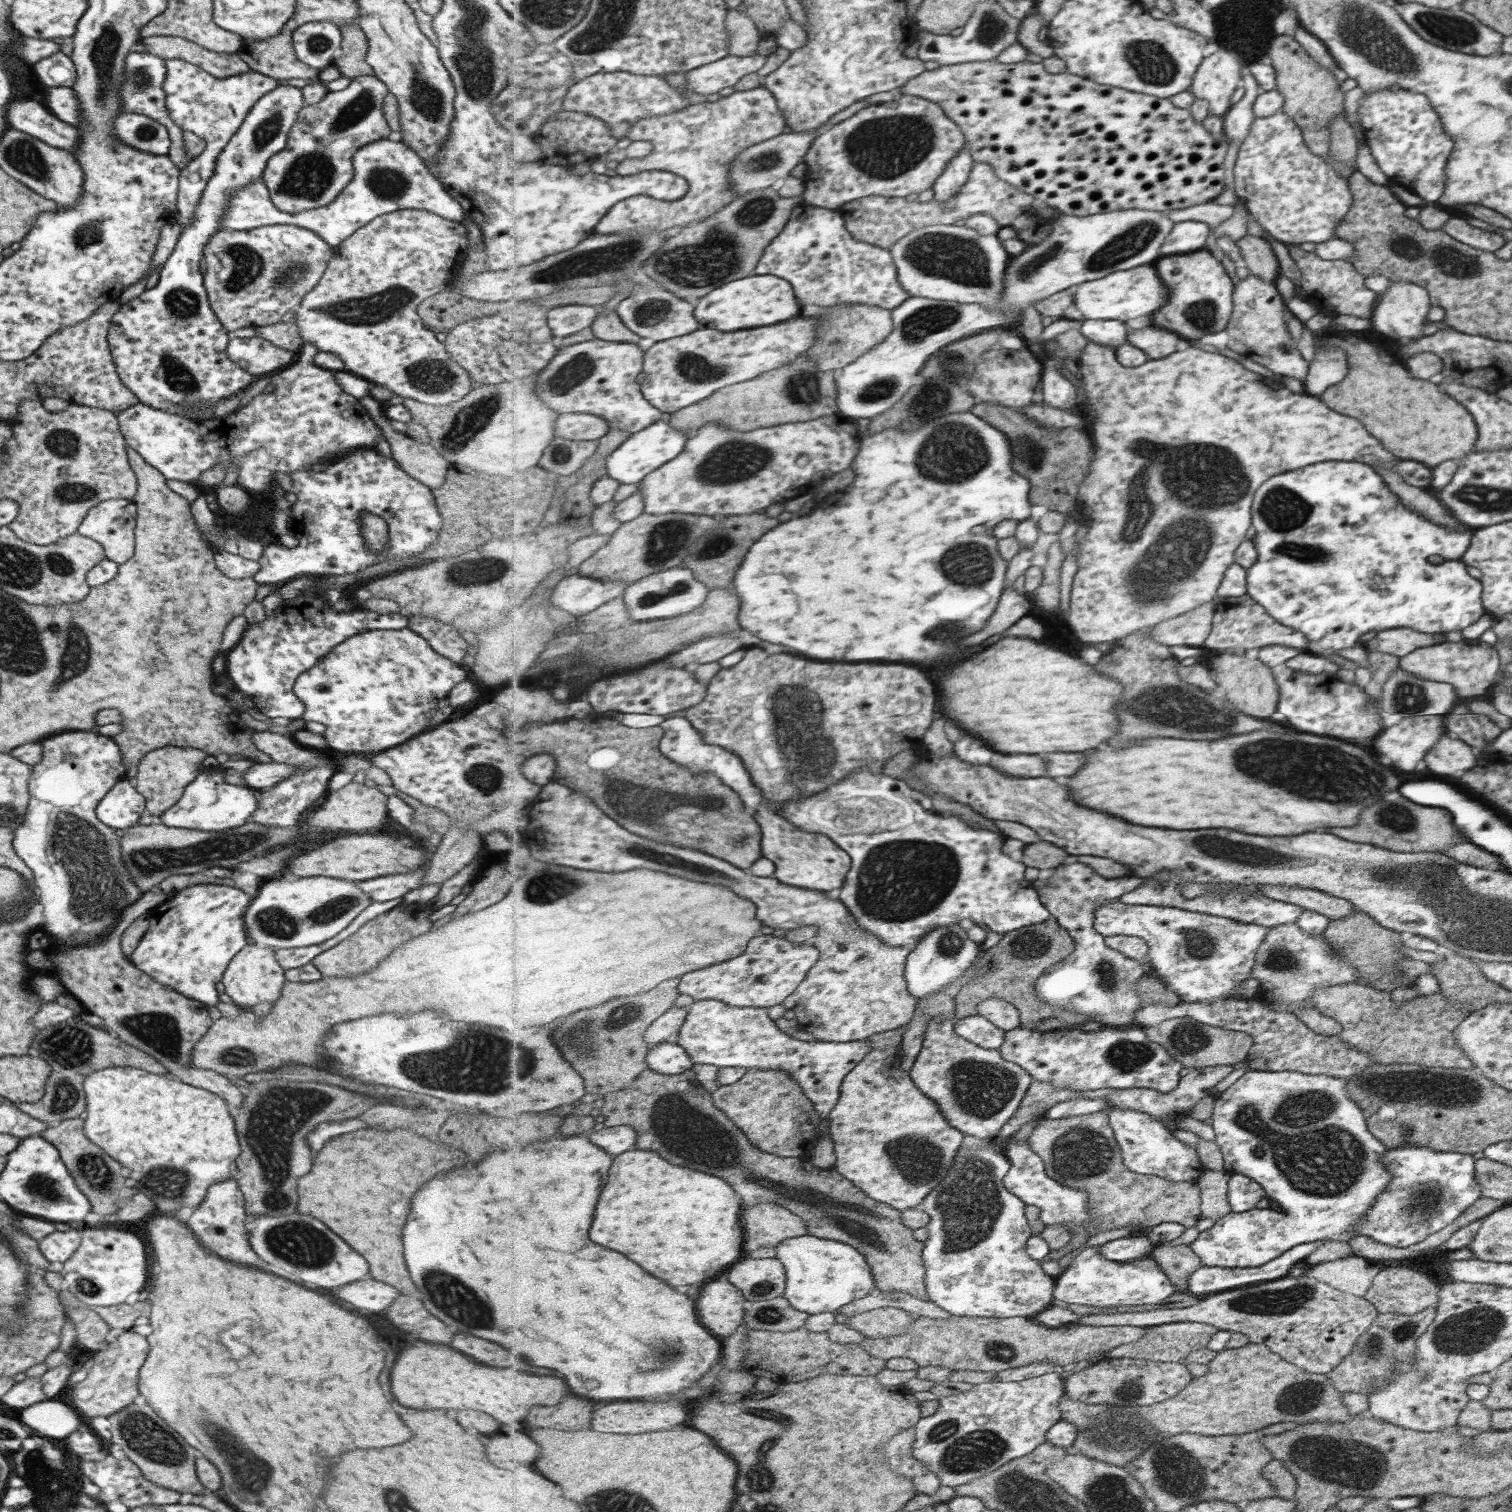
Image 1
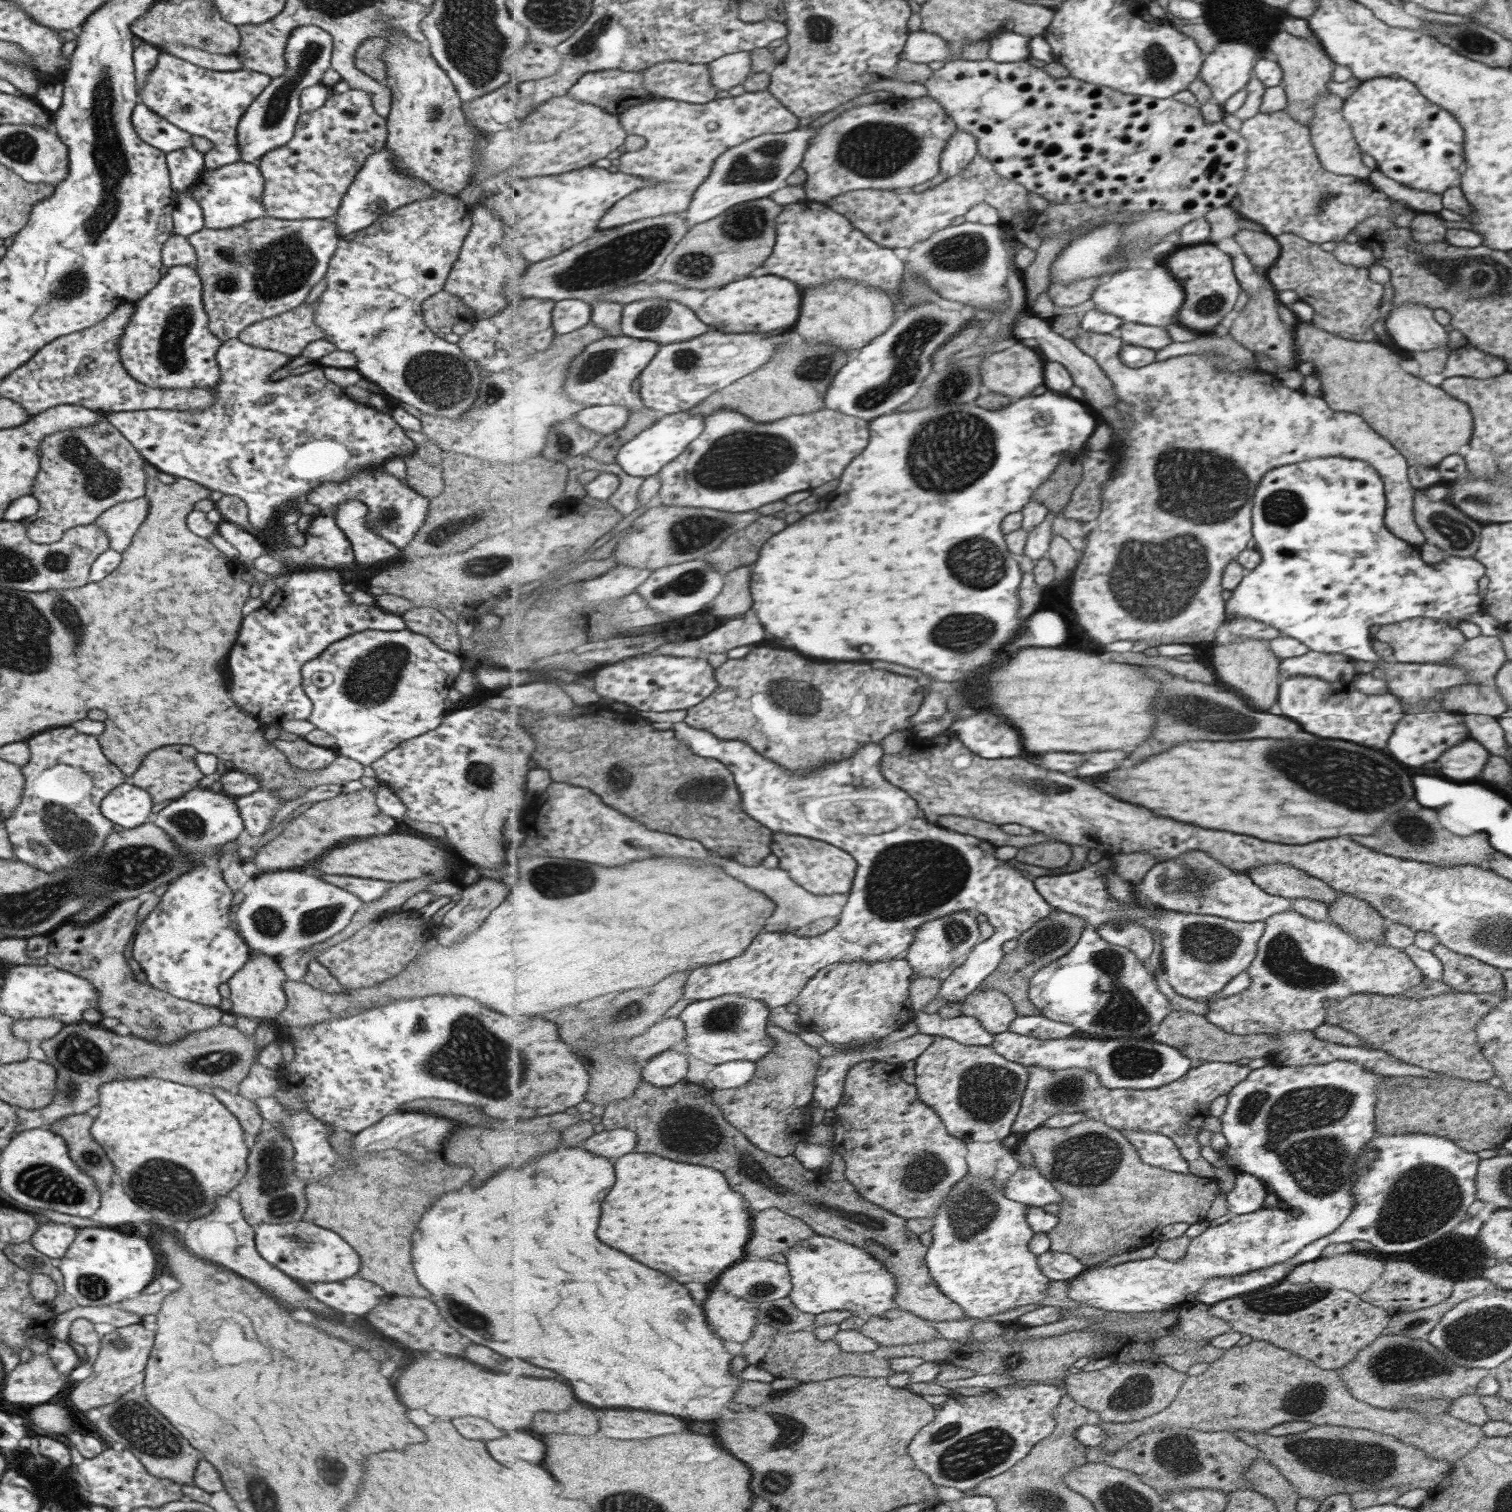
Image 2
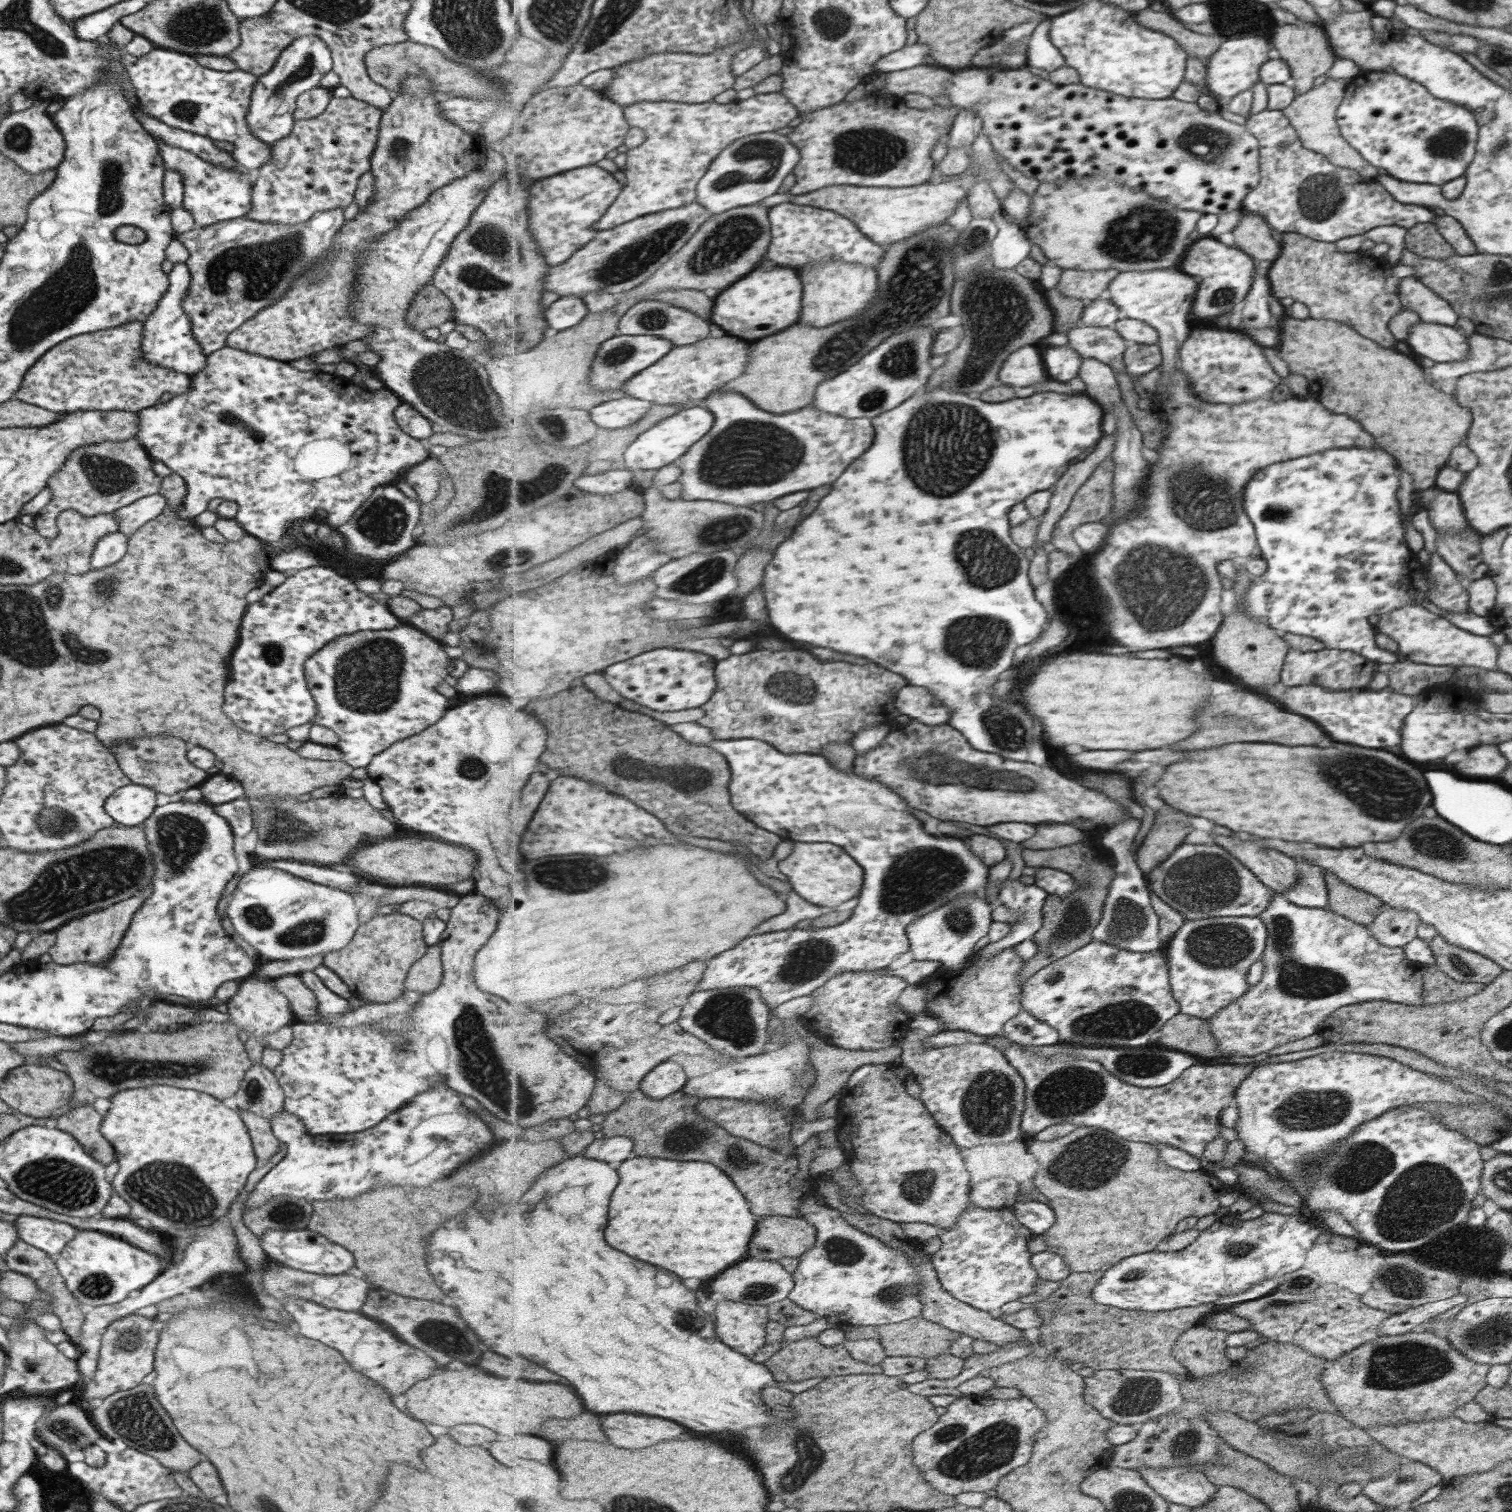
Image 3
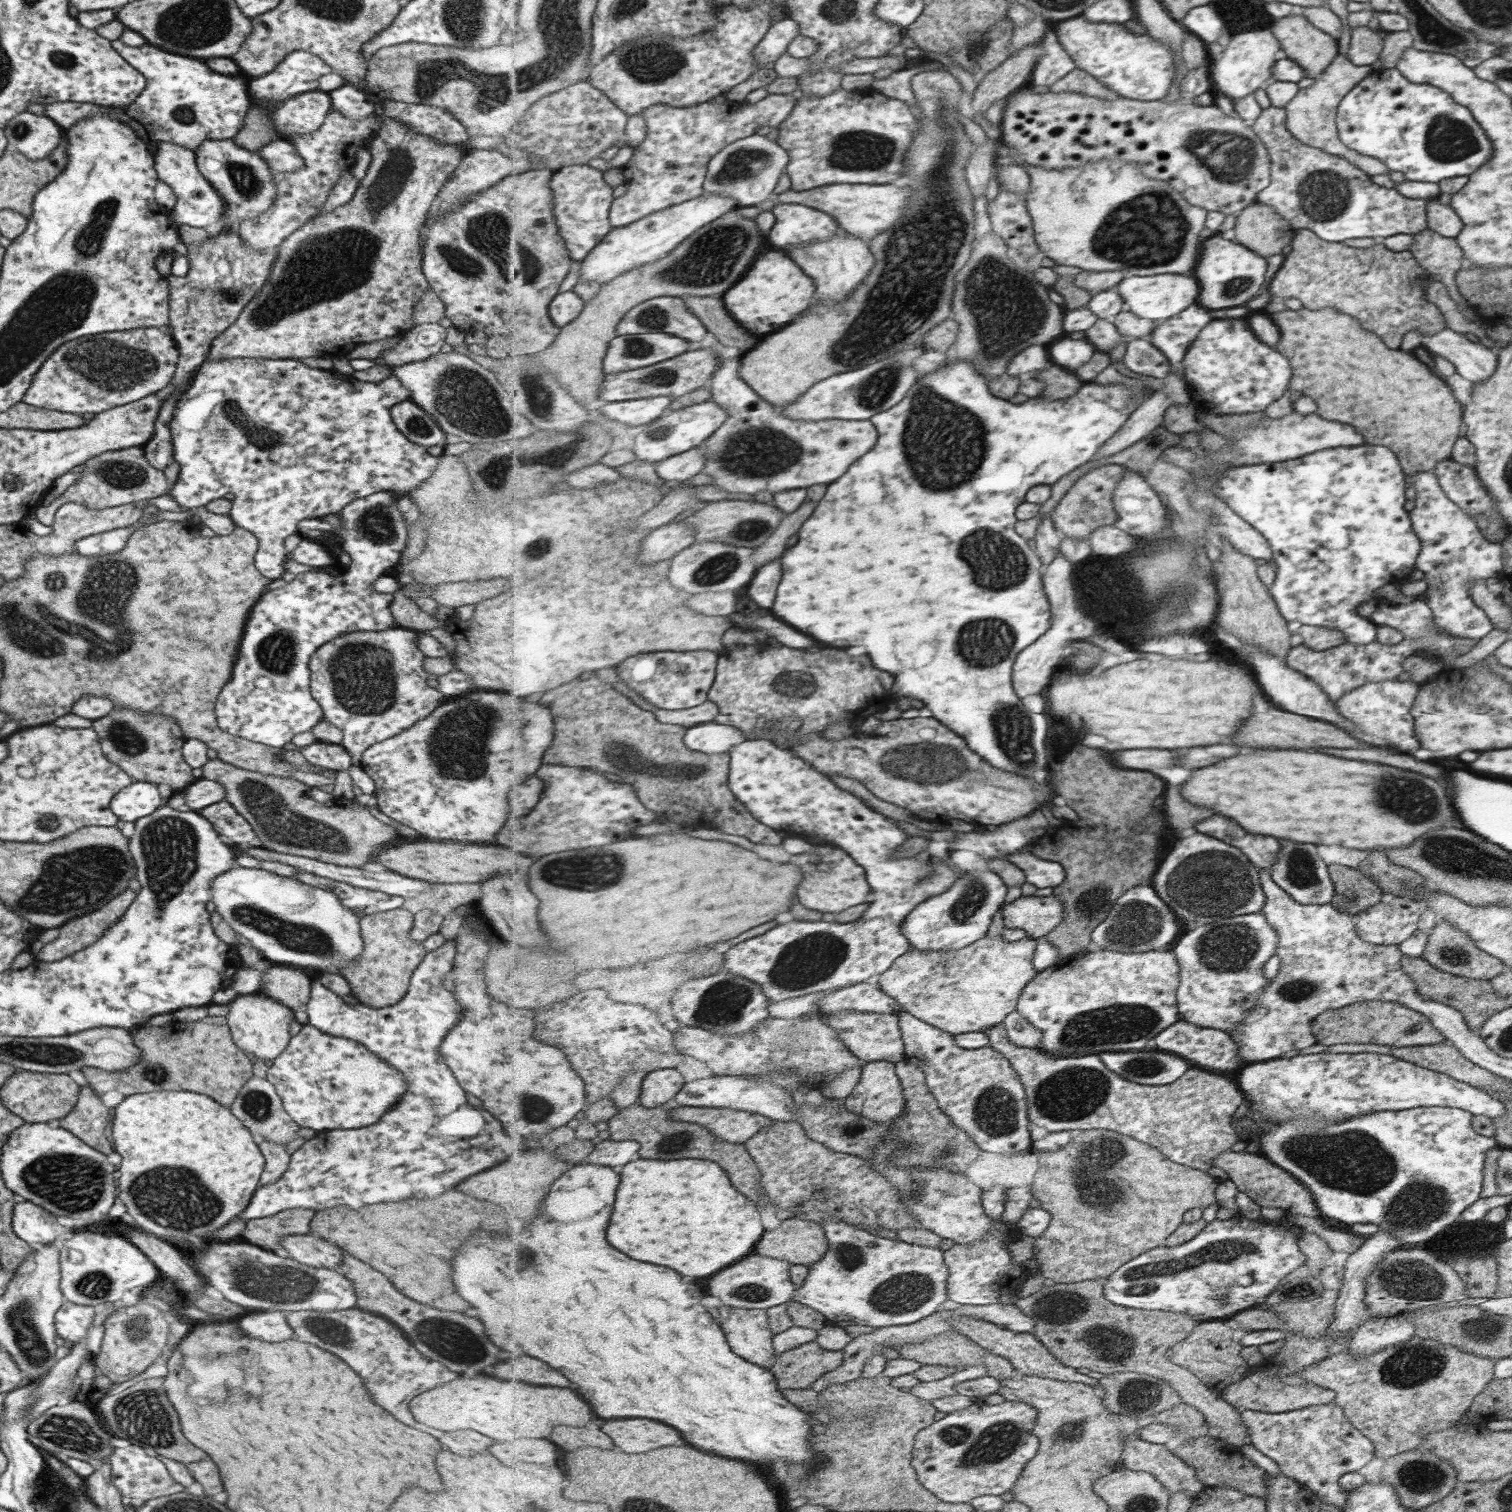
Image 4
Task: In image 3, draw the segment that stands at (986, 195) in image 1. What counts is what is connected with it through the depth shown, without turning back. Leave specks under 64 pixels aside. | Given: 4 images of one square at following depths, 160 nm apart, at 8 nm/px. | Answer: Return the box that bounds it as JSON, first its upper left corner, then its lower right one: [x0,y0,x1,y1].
[792,132,1015,247]

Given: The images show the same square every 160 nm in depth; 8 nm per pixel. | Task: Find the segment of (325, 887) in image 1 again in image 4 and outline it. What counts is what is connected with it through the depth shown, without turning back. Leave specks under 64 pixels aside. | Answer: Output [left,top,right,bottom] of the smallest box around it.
[211,868,363,972]

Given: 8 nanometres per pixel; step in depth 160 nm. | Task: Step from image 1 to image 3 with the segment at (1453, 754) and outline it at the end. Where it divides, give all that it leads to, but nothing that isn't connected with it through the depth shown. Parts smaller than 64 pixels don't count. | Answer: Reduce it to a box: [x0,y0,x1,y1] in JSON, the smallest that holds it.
[1453,746,1507,776]

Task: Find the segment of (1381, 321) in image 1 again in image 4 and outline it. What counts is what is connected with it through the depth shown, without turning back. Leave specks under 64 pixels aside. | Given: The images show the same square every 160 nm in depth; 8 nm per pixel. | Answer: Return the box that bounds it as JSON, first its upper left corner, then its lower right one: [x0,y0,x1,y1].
[1420,329,1499,385]

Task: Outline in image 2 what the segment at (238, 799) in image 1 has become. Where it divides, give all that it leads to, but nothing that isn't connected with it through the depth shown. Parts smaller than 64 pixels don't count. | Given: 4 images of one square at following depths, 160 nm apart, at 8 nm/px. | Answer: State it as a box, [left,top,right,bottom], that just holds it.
[128,787,249,1007]

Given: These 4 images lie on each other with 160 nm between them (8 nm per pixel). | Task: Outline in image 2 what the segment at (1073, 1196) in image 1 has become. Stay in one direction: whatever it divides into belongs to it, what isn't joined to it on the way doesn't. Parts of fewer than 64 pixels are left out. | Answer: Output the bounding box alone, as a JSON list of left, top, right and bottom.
[1003,1165,1062,1206]

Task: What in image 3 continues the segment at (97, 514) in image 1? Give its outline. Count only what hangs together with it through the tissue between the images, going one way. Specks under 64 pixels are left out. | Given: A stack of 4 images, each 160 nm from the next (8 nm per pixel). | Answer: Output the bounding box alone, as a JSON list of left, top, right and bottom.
[113,492,168,536]

